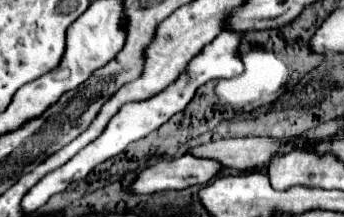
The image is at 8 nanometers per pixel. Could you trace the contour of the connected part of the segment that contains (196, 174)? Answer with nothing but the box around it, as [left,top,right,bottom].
[127,155,221,195]

